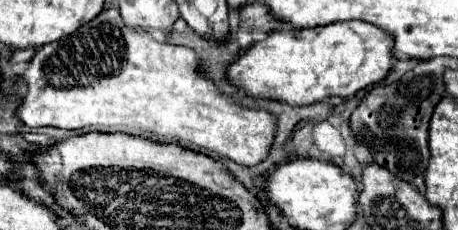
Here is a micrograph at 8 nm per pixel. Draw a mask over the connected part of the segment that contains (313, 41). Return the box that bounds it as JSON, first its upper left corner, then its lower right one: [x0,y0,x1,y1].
[228,21,392,105]

